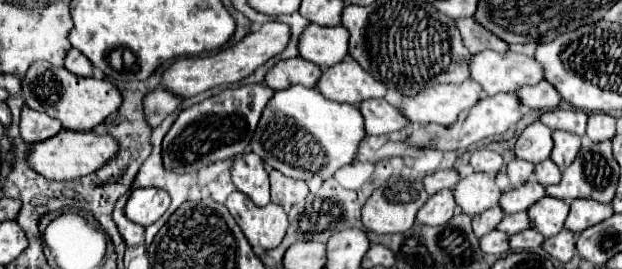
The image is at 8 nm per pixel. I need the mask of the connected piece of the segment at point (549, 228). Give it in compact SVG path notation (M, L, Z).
M545 195L527 213L531 219L531 227L537 229L547 239L563 229L563 223L569 215L569 203L559 203L559 199Z

